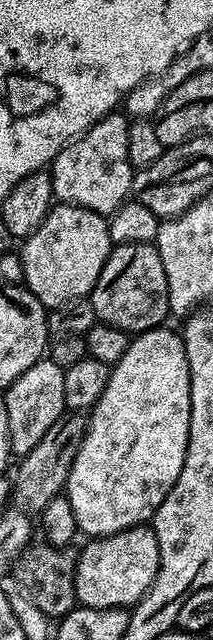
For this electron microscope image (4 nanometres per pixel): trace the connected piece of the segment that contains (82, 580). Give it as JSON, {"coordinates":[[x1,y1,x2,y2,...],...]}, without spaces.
{"coordinates":[[132,526,123,532,108,534,106,538,86,541,86,546,77,554,75,568,75,596,80,605,87,608,132,608,151,588,159,572,159,540,148,526]]}

